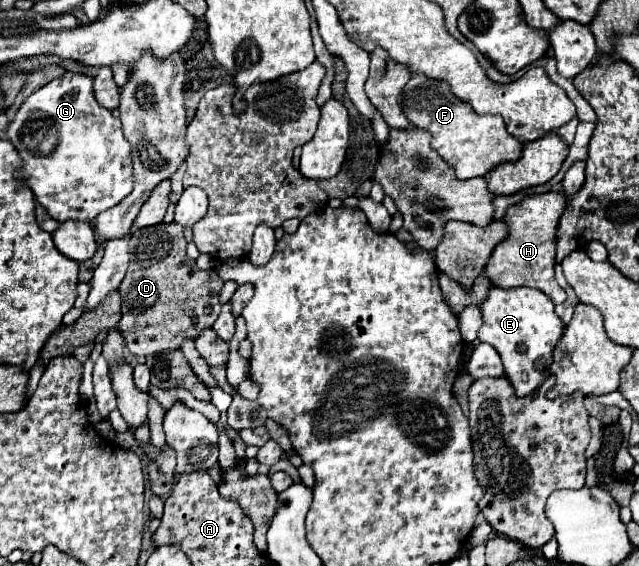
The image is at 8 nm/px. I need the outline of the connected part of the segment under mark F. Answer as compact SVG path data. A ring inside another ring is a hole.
M413 74L399 94L399 106L413 126L431 132L431 148L437 150L437 154L461 180L485 176L499 162L517 160L521 154L521 142L505 130L503 118L475 114L467 102L451 94L445 82L429 80L423 74Z

